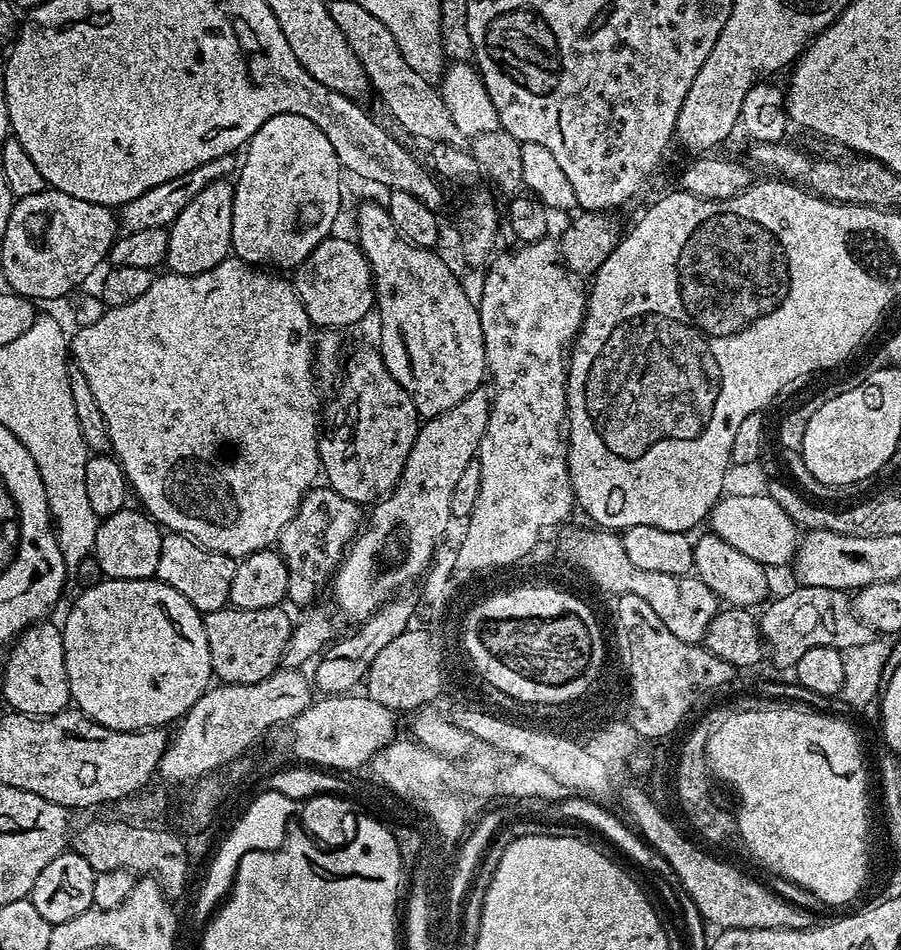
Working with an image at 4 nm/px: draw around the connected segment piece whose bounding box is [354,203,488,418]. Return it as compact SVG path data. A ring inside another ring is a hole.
M364 204L356 212L356 233L362 254L372 271L374 308L380 311L380 357L386 362L386 370L410 394L421 418L440 416L450 406L458 406L466 394L475 392L486 380L486 350L482 338L482 322L477 301L468 297L452 268L439 256L439 251L419 248L400 236L387 207L380 204Z

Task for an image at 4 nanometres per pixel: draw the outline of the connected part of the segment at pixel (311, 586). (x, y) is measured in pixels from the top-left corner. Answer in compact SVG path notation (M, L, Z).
M327 486L309 488L308 493L301 498L294 518L286 522L278 541L279 554L286 562L287 599L303 606L311 605L315 601L312 599L316 596L316 588L329 583L332 573L348 551L348 545L361 527L361 505L342 498L342 494Z

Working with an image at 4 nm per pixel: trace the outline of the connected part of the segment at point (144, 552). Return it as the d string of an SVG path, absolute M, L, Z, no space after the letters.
M125 506L101 519L98 526L94 557L101 573L109 580L151 580L158 570L162 529L147 512L136 508Z

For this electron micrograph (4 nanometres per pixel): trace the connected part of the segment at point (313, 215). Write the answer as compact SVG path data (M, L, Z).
M274 114L270 122L258 126L242 155L234 180L235 259L272 270L295 270L335 229L332 227L340 216L342 169L338 154L334 154L330 138L310 118Z

